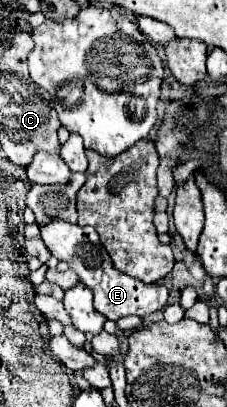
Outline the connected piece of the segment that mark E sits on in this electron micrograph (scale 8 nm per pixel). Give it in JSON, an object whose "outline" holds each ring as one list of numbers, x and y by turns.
{"outline":[[51,219,47,225,41,225,39,229,41,229,39,235,45,247,51,251,51,255,55,255,59,261,67,261,71,269,75,269,75,273,81,277,81,281,89,289,93,289,95,309,103,317,111,321,119,321,121,317,129,317,129,315,137,315,137,317,151,315,165,307,169,299,169,289,163,285,145,285,139,283,137,279,131,279,129,275,115,271,115,267,111,267,111,257,101,247,99,235,93,231,93,227,79,227,63,219]]}

